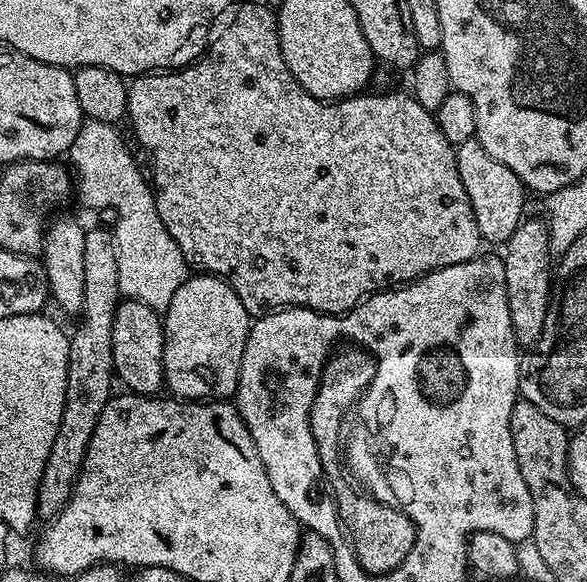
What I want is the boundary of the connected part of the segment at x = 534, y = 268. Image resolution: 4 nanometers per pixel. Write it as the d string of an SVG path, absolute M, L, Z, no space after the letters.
M529 216L520 222L519 227L502 243L502 260L506 271L506 303L510 307L510 323L514 331L514 339L517 346L535 347L544 330L544 320L548 314L548 303L552 299L552 273L550 266L554 261L554 250L552 248L552 234L548 228L547 220Z

